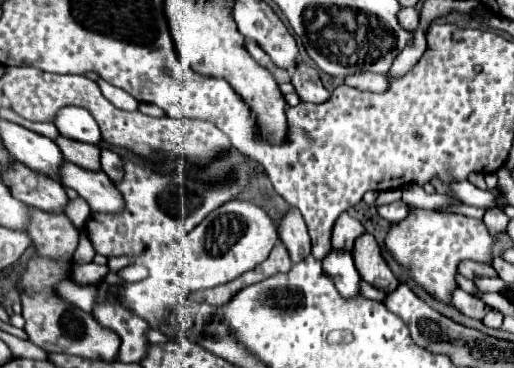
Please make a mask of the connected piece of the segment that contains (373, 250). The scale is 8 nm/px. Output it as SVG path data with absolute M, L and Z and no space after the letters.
M364 233L358 239L358 245L354 245L352 257L354 257L360 277L366 283L370 283L372 287L376 287L384 293L392 293L400 285L398 279L394 277L394 273L390 271L390 267L386 265L386 261L382 259L380 247L372 235Z

